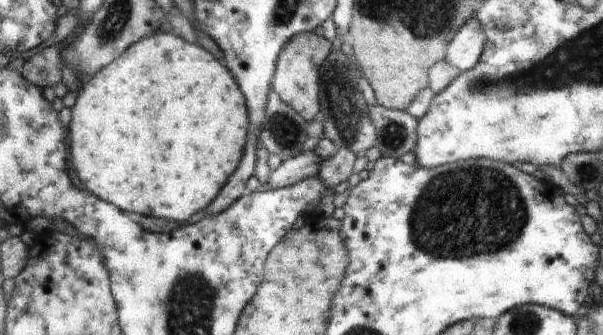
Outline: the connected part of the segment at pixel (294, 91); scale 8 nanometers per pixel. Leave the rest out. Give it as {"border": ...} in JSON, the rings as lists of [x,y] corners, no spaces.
{"border":[[[314,32],[301,33],[292,38],[279,53],[274,79],[272,80],[272,89],[281,100],[285,101],[286,105],[289,105],[289,108],[299,113],[306,123],[317,119],[320,115],[319,67],[334,47],[336,44],[327,41],[324,36],[316,35]]]}

